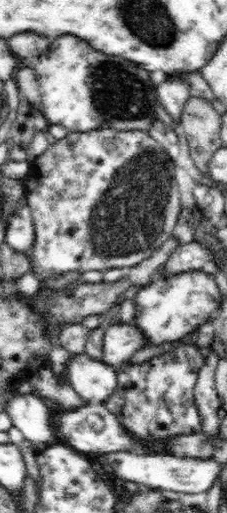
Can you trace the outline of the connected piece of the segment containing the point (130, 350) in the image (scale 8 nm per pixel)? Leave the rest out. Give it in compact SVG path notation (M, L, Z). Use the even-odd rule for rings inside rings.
M132 322L118 325L105 323L105 330L102 360L105 365L117 368L147 346L147 339Z

